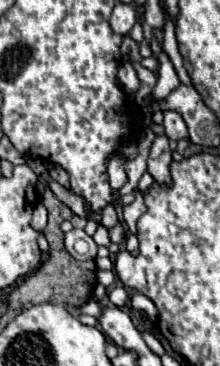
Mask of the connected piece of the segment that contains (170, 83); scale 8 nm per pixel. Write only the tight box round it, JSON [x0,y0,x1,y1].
[152,52,180,100]

